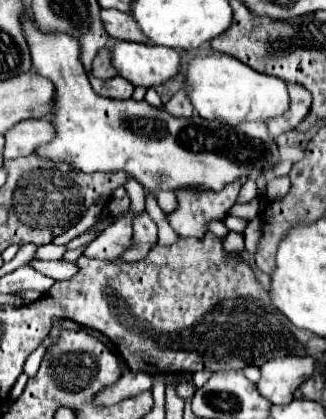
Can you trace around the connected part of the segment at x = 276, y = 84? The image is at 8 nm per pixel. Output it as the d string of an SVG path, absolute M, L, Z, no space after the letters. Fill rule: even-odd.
M225 53L193 57L187 65L185 89L195 111L203 119L215 119L221 123L267 121L271 117L283 115L289 107L287 83L283 83L283 79L263 75Z

